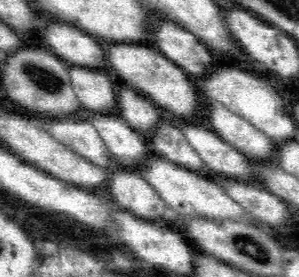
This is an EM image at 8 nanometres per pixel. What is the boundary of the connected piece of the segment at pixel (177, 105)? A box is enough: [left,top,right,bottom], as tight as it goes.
[100,42,200,118]

